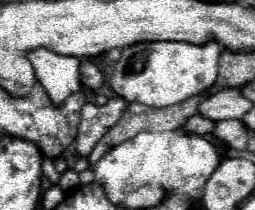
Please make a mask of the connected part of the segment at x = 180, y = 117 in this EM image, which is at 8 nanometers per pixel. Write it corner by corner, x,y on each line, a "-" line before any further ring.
203,96
189,98
181,104
169,106
169,108
149,108
139,102
127,104
123,116
119,122
97,142
93,152
89,154
89,166
95,166
97,160
107,154
113,146
123,144
125,140
133,138
141,130
177,130
189,116
197,112
197,104
203,100

